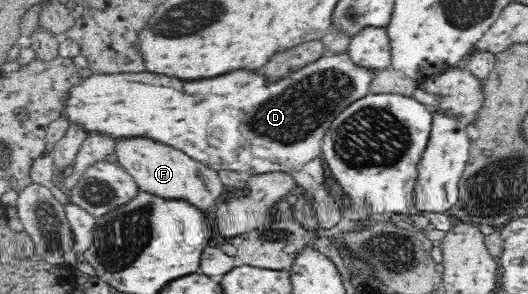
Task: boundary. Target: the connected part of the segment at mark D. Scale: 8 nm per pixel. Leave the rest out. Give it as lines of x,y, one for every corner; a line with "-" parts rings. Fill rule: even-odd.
347,53
322,56
308,63
306,67
294,71
292,77
286,77
270,87
266,87
260,75
252,73
228,73
216,79
206,79
204,83
180,83
178,79
168,79
154,73
119,73
90,75
69,87
61,103
61,115
70,121
71,126
84,129
87,135
102,134
110,139
132,139
144,137
163,145
178,149
189,157
199,160
217,172
230,170
248,171
251,175
282,172
293,177
298,191
306,194
310,201
316,197
318,226
326,230
334,227
340,220
332,195
324,191
324,169
320,155
320,139
324,137
331,121
349,103
370,93
370,84
374,71
358,67
350,61

